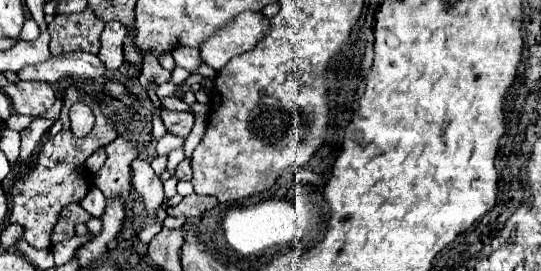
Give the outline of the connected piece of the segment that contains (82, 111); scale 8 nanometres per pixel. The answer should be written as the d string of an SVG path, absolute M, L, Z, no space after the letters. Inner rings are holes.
M76 101L70 107L70 129L76 137L84 137L92 131L94 125L94 113L84 101Z

